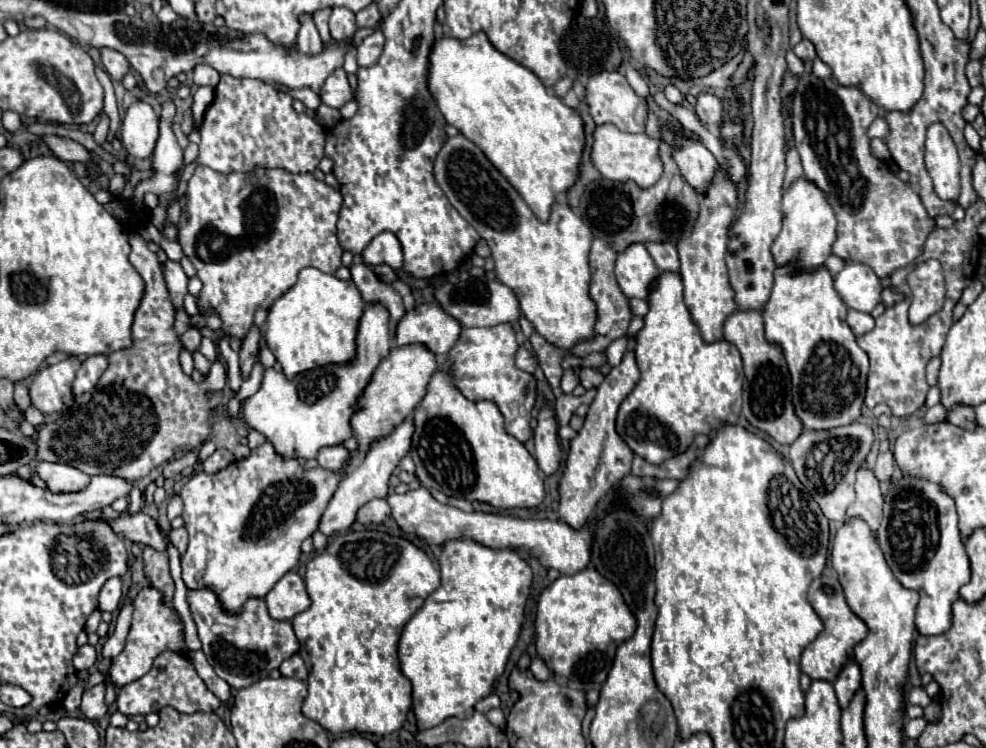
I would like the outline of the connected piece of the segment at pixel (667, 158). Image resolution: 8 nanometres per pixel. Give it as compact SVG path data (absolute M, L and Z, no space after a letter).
M662 143L660 157L664 163L664 175L662 179L648 187L640 189L634 181L626 183L614 183L608 179L602 179L598 183L592 183L586 187L578 213L582 221L590 227L594 237L602 237L616 253L622 253L632 243L646 243L646 241L670 241L676 245L682 237L690 237L694 223L698 219L698 195L696 191L684 181L680 191L672 191L672 179L680 175L680 169L674 161L674 147L668 143Z

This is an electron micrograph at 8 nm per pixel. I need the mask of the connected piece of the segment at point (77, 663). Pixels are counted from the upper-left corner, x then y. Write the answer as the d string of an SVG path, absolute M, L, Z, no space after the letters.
M84 645L78 649L78 653L74 655L74 669L82 671L82 669L90 669L96 663L96 649L92 645Z

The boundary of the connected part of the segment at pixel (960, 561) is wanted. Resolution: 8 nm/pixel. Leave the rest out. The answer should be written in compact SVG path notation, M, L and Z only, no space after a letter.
M902 477L900 481L892 481L888 487L888 493L884 497L884 519L878 529L878 545L886 557L886 563L890 565L894 577L906 587L920 593L920 603L916 611L916 629L922 635L938 635L946 633L952 625L952 603L960 597L960 587L970 581L970 561L964 549L964 543L960 539L958 531L958 515L954 501L942 491L940 485Z

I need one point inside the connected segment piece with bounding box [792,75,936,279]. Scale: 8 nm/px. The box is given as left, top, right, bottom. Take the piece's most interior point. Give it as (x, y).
(882, 222)

